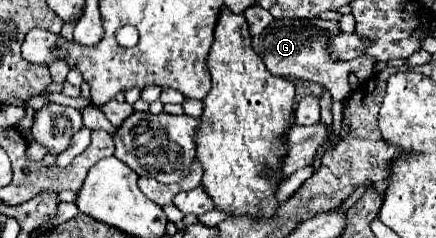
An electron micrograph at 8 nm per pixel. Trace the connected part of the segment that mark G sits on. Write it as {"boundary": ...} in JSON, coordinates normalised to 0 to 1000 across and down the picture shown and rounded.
{"boundary":[[[720,76],[720,84],[628,84],[606,143],[578,160],[578,193],[601,235],[610,286],[619,303],[628,303],[633,319],[725,345],[725,353],[743,361],[748,378],[757,378],[761,412],[784,429],[807,378],[803,353],[798,353],[798,319],[812,307],[819,328],[826,328],[826,345],[835,345],[858,303],[856,282],[865,256],[846,231],[810,252],[766,252],[757,235],[752,185],[780,134],[784,126],[780,126],[775,84],[739,84],[739,76]]]}

